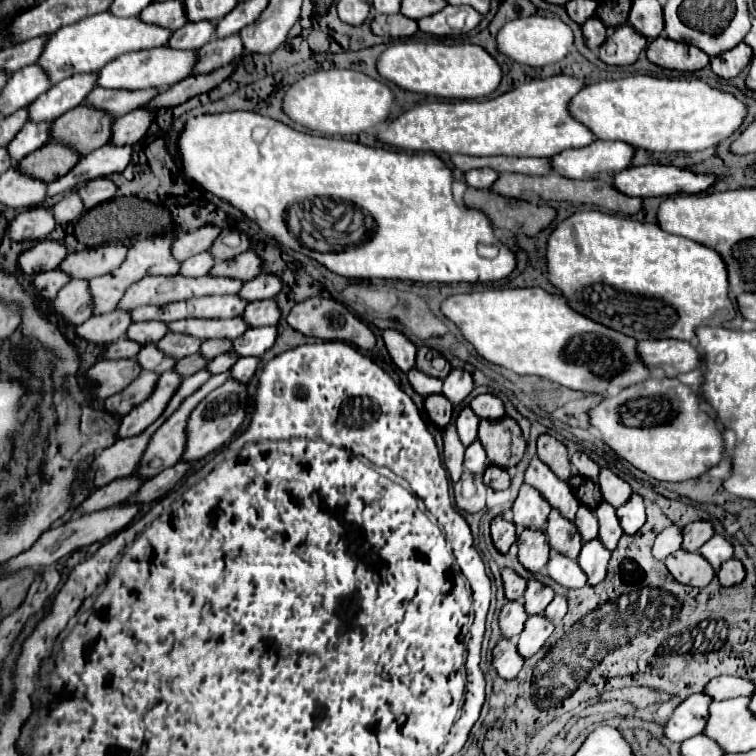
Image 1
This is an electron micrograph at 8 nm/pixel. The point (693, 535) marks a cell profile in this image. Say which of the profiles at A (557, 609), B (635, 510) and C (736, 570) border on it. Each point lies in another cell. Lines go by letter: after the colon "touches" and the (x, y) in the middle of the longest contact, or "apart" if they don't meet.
A: apart
B: apart
C: apart

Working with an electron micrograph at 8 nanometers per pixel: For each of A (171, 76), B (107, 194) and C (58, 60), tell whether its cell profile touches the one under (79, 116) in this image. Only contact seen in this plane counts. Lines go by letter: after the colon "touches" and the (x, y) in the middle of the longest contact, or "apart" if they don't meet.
A: apart
B: apart
C: apart

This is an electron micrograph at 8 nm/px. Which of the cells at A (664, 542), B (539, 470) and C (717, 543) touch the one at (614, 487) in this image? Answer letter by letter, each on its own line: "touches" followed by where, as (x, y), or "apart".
A: apart
B: apart
C: apart

